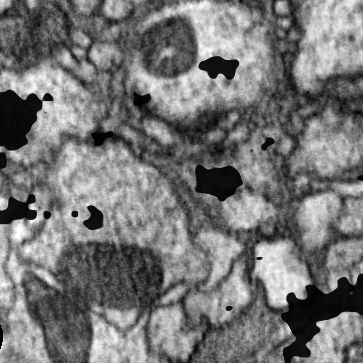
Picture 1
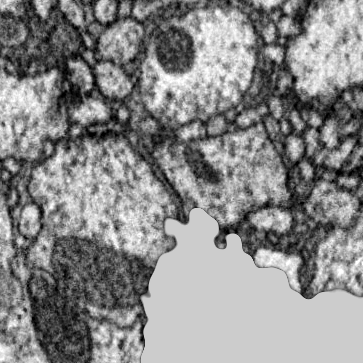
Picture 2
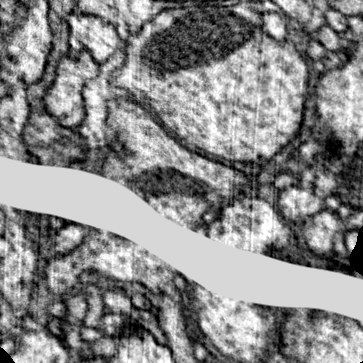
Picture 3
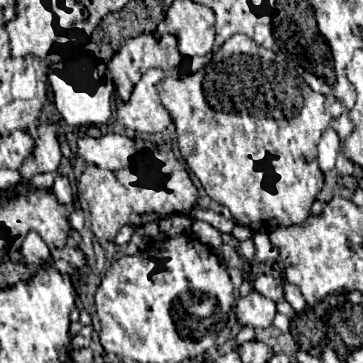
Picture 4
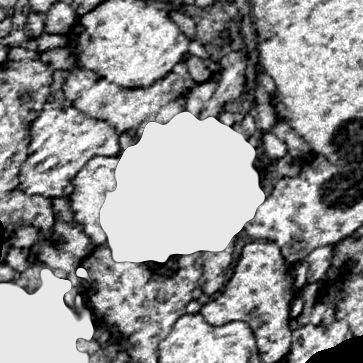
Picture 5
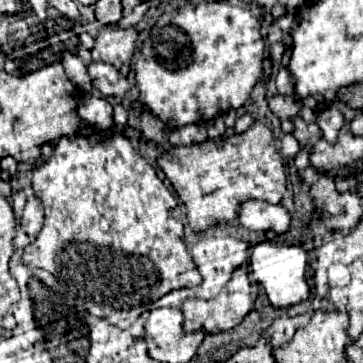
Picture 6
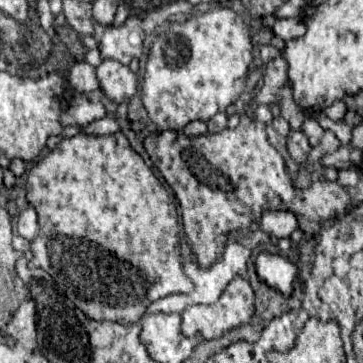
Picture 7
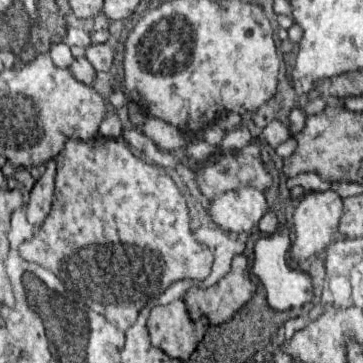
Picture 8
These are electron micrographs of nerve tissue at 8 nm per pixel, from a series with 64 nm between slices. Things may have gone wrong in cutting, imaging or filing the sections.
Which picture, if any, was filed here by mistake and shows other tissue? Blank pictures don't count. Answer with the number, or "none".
5

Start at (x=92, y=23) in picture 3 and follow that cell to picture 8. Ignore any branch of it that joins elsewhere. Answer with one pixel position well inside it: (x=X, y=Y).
(x=170, y=329)

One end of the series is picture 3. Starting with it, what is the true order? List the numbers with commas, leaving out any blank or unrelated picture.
3, 7, 2, 6, 4, 1, 8

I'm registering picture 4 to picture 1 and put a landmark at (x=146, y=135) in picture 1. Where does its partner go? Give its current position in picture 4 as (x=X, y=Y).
(x=218, y=228)

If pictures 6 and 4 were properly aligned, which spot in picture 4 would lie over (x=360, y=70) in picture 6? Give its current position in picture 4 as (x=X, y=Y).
(x=5, y=295)

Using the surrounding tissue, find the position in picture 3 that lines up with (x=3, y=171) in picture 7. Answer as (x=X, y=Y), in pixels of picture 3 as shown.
(x=328, y=51)

